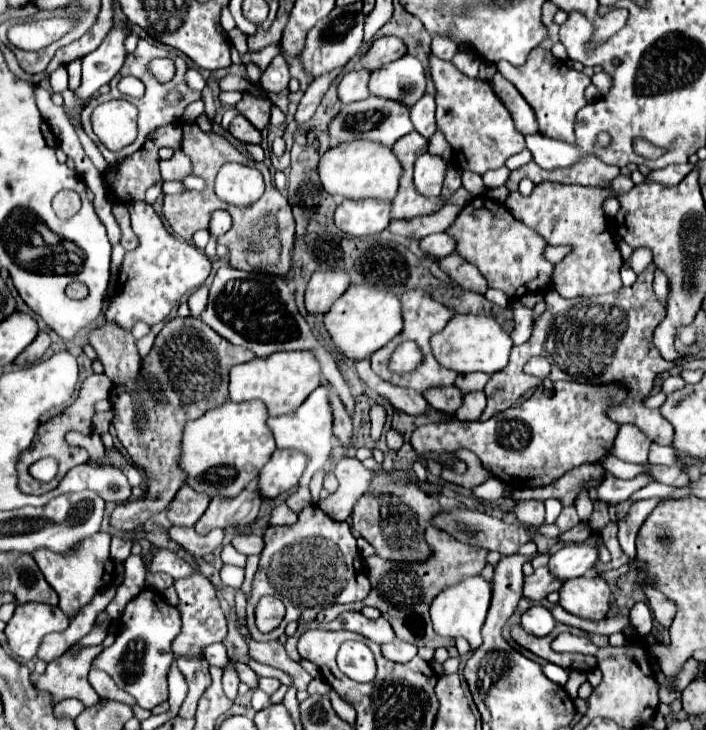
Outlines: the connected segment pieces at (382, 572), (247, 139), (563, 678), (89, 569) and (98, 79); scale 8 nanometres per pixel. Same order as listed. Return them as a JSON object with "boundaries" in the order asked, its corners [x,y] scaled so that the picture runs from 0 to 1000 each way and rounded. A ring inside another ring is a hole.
{"boundaries":[[[[612,719],[601,730],[603,744],[612,752],[612,760],[601,768],[547,768],[541,763],[521,763],[516,768],[518,788],[527,799],[527,810],[516,823],[487,829],[490,834],[510,837],[516,832],[533,832],[544,848],[555,856],[561,864],[561,873],[569,878],[578,878],[589,886],[635,886],[643,884],[637,873],[623,873],[609,853],[609,826],[615,818],[629,810],[635,801],[652,796],[652,790],[660,788],[680,788],[688,777],[688,755],[686,752],[669,752],[666,747],[652,747],[649,741],[640,741],[640,736],[629,736],[620,725],[612,725]]],[[[346,158],[329,163],[323,179],[329,182],[329,188],[334,188],[343,196],[371,196],[371,182]]],[[[773,908],[773,911],[768,914],[768,919],[771,919],[771,925],[773,925],[779,933],[785,933],[785,936],[790,936],[790,938],[799,938],[799,936],[805,933],[802,916],[788,914],[785,908]]],[[[147,727],[130,736],[130,741],[122,741],[119,752],[113,752],[108,763],[74,763],[74,758],[51,758],[48,768],[54,771],[65,796],[82,812],[82,832],[96,842],[96,848],[105,848],[125,826],[130,826],[133,815],[150,804],[164,785],[164,774],[156,766],[156,730]]],[[[161,1],[161,7],[164,7],[164,21],[161,21],[164,37],[159,40],[159,45],[153,45],[153,51],[136,70],[125,73],[116,81],[116,111],[113,111],[113,119],[105,125],[113,144],[105,147],[99,155],[99,168],[105,177],[116,174],[113,155],[116,155],[119,141],[125,141],[144,116],[156,114],[156,108],[167,100],[167,95],[176,86],[176,75],[178,75],[176,53],[181,51],[181,42],[173,40],[173,34],[181,26],[176,23],[176,18],[164,1]]]]}

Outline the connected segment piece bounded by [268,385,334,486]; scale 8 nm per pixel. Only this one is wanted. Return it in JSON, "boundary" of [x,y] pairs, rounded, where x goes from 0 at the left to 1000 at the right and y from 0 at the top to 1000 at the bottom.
{"boundary":[[[453,527],[445,538],[439,538],[439,544],[419,563],[414,563],[408,568],[394,568],[394,571],[380,574],[380,585],[385,588],[385,593],[391,599],[391,610],[397,615],[425,615],[425,618],[436,621],[436,626],[439,626],[436,642],[431,645],[428,656],[424,658],[425,666],[436,666],[442,651],[450,642],[456,642],[459,632],[465,629],[467,615],[470,615],[470,579],[473,579],[473,568],[470,568],[462,527]]]}

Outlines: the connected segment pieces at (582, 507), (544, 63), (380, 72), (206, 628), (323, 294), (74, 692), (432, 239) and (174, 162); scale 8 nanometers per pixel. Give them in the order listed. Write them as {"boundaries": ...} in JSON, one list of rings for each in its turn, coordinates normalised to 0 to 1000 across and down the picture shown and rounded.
{"boundaries":[[[[834,659],[830,663],[827,675],[822,675],[822,678],[819,678],[819,684],[816,684],[816,700],[819,700],[819,708],[822,708],[822,714],[831,715],[837,708],[841,693],[834,681],[834,671],[837,670],[836,667],[844,666],[846,664],[843,659]]],[[[759,64],[751,70],[742,89],[722,89],[720,84],[705,84],[703,95],[737,125],[737,130],[745,133],[745,138],[754,144],[765,182],[796,190],[796,193],[813,193],[813,160],[819,149],[830,144],[827,122],[836,116],[836,105],[830,100],[819,100],[805,92],[802,84],[788,81],[779,70]]],[[[572,75],[527,97],[521,119],[527,130],[572,138],[584,147],[603,125],[603,95],[589,78]]],[[[275,785],[266,796],[249,796],[246,804],[249,804],[252,818],[255,818],[252,837],[258,842],[258,867],[249,873],[249,881],[244,881],[244,889],[252,897],[263,897],[263,900],[280,897],[280,900],[286,900],[286,889],[292,884],[309,881],[320,873],[320,845],[314,840],[312,821],[306,818],[306,810],[303,810],[300,799],[283,785]]],[[[453,368],[433,393],[431,415],[439,429],[462,429],[496,393],[496,377],[482,368]]],[[[142,884],[136,886],[119,886],[108,900],[88,897],[85,903],[74,905],[62,925],[48,930],[51,947],[65,947],[74,955],[74,966],[91,960],[91,958],[113,958],[122,968],[133,968],[142,963],[142,955],[125,936],[125,919],[130,911],[130,903],[144,892]]],[[[615,319],[615,322],[606,322],[595,330],[595,338],[615,355],[626,355],[626,352],[635,352],[646,344],[646,327],[635,319]]],[[[249,207],[241,221],[229,221],[229,245],[232,248],[258,248],[272,237],[272,221],[261,207]]]]}

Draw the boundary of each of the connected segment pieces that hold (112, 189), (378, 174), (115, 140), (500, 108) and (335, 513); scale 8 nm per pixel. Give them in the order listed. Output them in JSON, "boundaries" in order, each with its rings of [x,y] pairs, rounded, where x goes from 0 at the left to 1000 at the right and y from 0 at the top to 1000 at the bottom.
{"boundaries":[[[[201,201],[190,212],[176,215],[147,237],[147,256],[161,278],[204,275],[207,259],[227,248],[224,204]]],[[[501,190],[501,193],[482,196],[482,199],[465,204],[453,215],[450,237],[453,237],[459,259],[470,267],[482,267],[482,270],[493,270],[493,273],[558,270],[564,245],[569,240],[569,226],[552,201],[521,193],[521,190]]],[[[159,136],[139,144],[130,155],[130,174],[156,207],[170,207],[194,184],[194,148],[176,136]]],[[[609,78],[609,97],[618,116],[618,171],[640,199],[649,229],[683,242],[688,234],[711,229],[720,215],[745,204],[742,185],[728,174],[720,149],[700,130],[691,111],[666,108],[640,86],[618,78]]],[[[487,626],[476,634],[473,651],[482,662],[479,673],[462,681],[459,686],[450,686],[450,692],[470,711],[487,714],[493,711],[499,692],[507,686],[507,681],[521,667],[521,659],[527,656],[527,645],[516,642],[516,637],[504,626]]]]}

